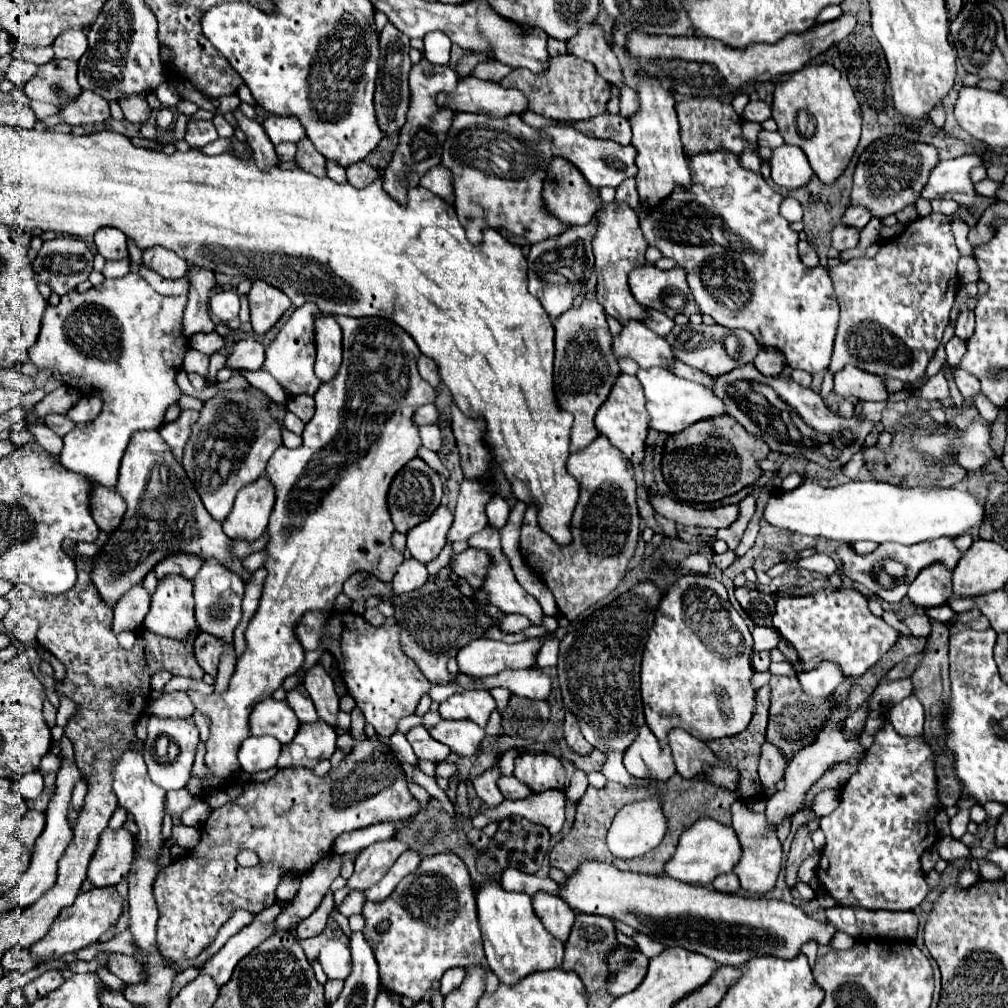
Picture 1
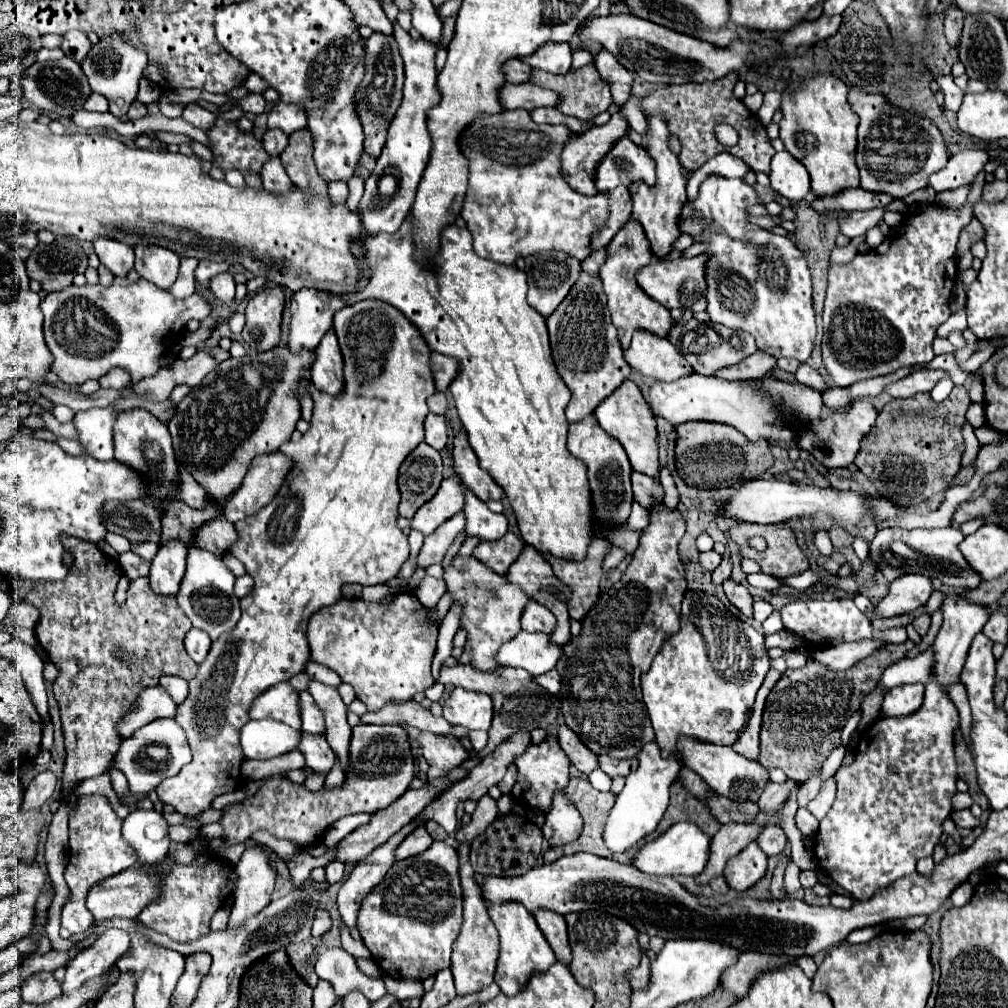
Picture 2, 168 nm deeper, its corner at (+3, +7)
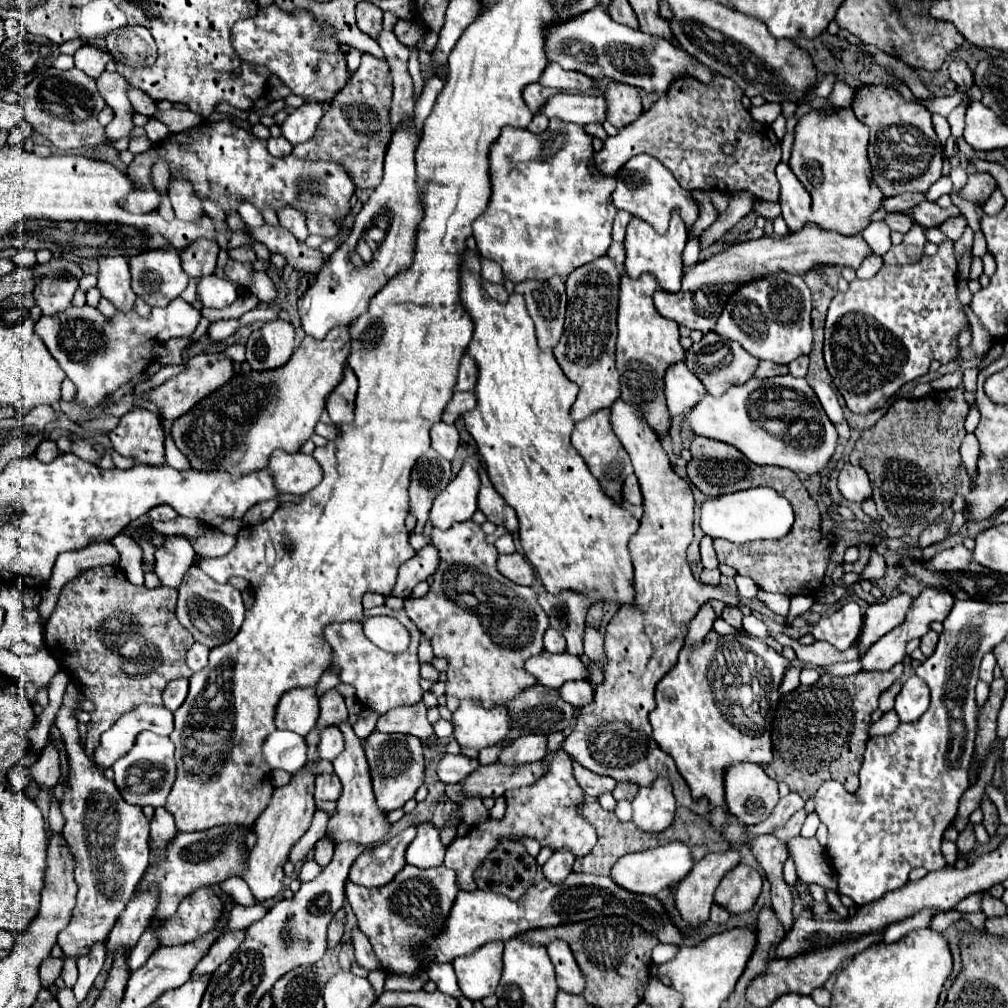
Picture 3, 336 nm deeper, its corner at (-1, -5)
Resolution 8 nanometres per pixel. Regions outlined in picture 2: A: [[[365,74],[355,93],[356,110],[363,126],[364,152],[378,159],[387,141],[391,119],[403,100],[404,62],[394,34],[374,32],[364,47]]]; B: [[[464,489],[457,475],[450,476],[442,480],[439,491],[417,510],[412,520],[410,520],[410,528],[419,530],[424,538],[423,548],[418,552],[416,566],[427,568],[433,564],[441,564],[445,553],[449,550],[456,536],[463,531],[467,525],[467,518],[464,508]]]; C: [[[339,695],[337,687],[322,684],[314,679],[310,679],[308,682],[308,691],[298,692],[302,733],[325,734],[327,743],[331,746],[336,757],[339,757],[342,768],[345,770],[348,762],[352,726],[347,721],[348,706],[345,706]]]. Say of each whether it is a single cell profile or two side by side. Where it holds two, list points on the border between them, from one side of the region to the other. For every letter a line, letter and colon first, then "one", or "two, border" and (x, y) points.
A: one
B: two, border (462, 511), (443, 521), (425, 537)
C: two, border (308, 691), (314, 703), (322, 712), (324, 733)

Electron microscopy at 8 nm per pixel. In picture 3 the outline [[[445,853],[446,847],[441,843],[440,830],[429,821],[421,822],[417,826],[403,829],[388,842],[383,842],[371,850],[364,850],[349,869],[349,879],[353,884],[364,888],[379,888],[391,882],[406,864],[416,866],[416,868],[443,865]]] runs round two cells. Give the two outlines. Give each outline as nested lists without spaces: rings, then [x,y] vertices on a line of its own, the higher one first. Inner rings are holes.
[[[429,821],[416,826],[413,837],[406,851],[406,864],[416,868],[431,868],[443,865],[446,847],[441,843],[440,830]]]
[[[410,826],[388,842],[364,850],[349,869],[350,881],[364,888],[387,885],[406,866],[406,851],[414,836],[416,826]]]

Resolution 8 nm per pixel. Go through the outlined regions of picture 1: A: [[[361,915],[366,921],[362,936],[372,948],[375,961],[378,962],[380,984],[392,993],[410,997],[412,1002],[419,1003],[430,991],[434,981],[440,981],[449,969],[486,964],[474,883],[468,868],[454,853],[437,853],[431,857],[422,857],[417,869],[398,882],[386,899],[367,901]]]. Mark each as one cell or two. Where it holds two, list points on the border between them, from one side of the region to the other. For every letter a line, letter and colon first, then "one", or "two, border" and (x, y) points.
A: one

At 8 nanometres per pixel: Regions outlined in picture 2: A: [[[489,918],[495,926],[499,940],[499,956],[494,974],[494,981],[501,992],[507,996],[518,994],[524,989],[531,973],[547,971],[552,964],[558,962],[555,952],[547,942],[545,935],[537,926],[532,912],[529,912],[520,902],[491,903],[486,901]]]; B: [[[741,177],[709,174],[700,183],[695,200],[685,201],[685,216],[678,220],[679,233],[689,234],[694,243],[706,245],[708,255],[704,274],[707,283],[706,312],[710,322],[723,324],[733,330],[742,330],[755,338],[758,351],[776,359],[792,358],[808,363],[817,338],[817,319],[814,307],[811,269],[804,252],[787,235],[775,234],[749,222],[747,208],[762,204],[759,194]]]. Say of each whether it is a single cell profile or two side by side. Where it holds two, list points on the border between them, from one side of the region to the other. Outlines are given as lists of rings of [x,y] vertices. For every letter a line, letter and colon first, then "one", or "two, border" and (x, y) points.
A: one
B: one

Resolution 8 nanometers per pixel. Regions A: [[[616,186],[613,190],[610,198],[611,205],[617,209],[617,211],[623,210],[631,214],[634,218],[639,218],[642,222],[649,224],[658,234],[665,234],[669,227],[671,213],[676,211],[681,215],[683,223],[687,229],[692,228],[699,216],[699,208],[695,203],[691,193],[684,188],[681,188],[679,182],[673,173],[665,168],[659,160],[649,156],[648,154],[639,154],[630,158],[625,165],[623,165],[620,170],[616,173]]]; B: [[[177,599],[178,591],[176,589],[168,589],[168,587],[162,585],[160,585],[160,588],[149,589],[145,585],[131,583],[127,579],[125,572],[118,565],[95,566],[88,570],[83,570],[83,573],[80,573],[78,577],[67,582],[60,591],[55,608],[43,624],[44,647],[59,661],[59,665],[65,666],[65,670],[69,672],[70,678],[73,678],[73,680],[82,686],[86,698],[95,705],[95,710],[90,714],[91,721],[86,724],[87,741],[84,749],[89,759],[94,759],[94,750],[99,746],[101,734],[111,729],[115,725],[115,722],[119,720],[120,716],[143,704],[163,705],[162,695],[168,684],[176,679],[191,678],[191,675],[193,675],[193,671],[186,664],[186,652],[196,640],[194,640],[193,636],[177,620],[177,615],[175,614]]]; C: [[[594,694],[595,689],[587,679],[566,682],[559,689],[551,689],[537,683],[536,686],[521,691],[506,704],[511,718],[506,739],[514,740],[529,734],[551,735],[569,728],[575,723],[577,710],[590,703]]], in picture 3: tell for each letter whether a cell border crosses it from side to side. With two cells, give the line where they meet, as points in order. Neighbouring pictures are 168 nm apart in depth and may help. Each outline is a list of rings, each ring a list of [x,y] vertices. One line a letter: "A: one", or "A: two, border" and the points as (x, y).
A: one
B: one
C: two, border (559, 689), (560, 695), (577, 709)

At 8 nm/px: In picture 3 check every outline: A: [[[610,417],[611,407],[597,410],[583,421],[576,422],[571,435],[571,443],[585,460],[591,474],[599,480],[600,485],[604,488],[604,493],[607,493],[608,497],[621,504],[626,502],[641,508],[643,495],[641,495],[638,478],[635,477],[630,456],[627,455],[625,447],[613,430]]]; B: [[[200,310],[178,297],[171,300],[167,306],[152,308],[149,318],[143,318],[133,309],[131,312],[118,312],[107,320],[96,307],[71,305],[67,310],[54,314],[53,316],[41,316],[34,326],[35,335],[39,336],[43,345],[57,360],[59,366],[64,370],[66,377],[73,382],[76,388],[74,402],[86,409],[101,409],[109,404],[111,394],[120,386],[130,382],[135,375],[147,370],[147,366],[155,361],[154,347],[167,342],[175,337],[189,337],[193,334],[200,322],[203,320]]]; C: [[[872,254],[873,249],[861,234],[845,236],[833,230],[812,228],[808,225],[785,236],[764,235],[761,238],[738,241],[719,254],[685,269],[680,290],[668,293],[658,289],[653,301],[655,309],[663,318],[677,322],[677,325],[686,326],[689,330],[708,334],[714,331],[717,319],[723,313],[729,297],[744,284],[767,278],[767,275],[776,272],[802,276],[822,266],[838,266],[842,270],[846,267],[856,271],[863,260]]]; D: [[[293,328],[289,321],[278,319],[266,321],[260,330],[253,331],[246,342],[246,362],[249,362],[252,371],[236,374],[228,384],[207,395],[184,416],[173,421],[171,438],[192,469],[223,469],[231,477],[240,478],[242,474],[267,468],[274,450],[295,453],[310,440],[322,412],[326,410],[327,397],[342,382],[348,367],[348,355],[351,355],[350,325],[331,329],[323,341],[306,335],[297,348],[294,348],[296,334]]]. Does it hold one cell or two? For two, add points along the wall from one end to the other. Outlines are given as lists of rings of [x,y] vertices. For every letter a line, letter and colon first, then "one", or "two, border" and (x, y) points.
A: two, border (633, 473), (630, 473), (621, 485), (621, 497), (625, 501)
B: one
C: one
D: two, border (295, 348), (282, 365), (270, 370), (252, 371)

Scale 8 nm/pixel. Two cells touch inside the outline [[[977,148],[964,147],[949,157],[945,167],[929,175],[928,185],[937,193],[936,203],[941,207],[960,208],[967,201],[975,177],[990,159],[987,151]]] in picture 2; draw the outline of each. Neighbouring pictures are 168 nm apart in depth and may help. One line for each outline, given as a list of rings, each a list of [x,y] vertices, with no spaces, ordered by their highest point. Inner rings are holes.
[[[964,147],[962,151],[951,155],[945,167],[929,175],[928,185],[940,193],[973,183],[990,159],[987,151],[977,148],[978,150],[968,150],[968,147]]]
[[[969,183],[956,190],[937,193],[936,203],[941,204],[941,207],[944,208],[960,208],[965,201],[967,201],[968,194],[971,192],[971,187],[972,183]]]

